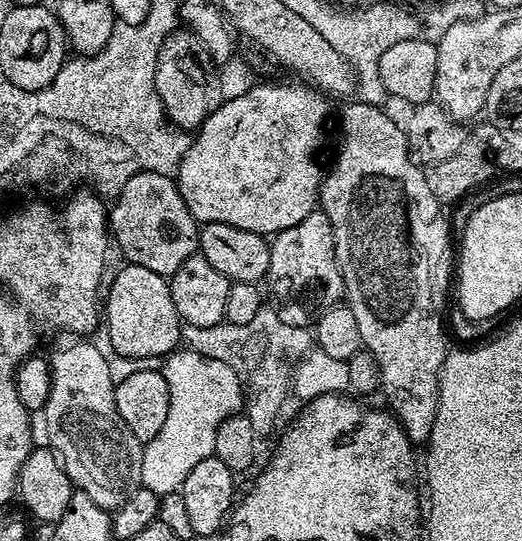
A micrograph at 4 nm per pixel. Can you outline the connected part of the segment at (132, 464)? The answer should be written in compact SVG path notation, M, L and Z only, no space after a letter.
M75 339L72 345L67 345L64 349L59 349L55 354L50 354L49 360L51 363L51 390L49 391L49 399L47 405L41 411L41 417L47 424L47 441L46 444L52 451L55 452L55 458L61 463L61 467L65 471L65 475L71 480L72 486L78 492L89 495L89 499L93 499L93 503L97 503L97 507L114 511L120 509L125 503L125 499L129 499L129 495L133 495L133 491L141 488L141 459L143 458L143 445L135 436L133 431L129 431L129 427L125 427L125 419L121 419L121 415L117 411L117 403L115 402L115 386L116 378L111 378L111 365L107 362L107 357L95 345L90 345L90 340Z

